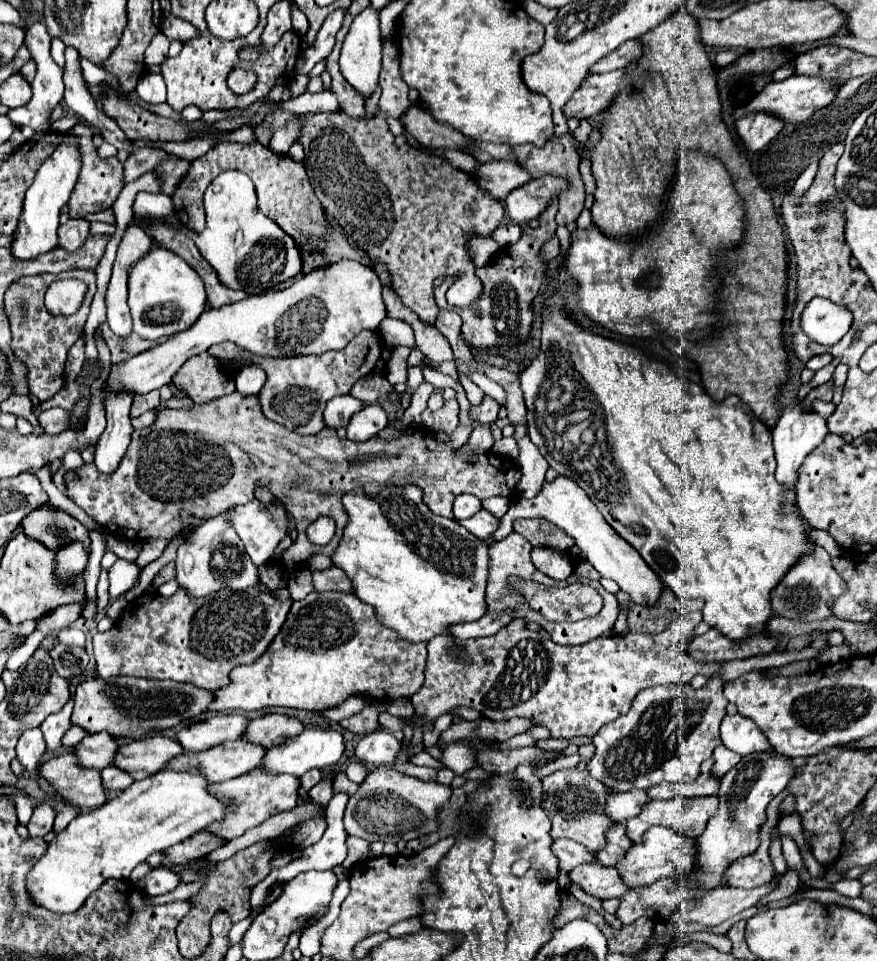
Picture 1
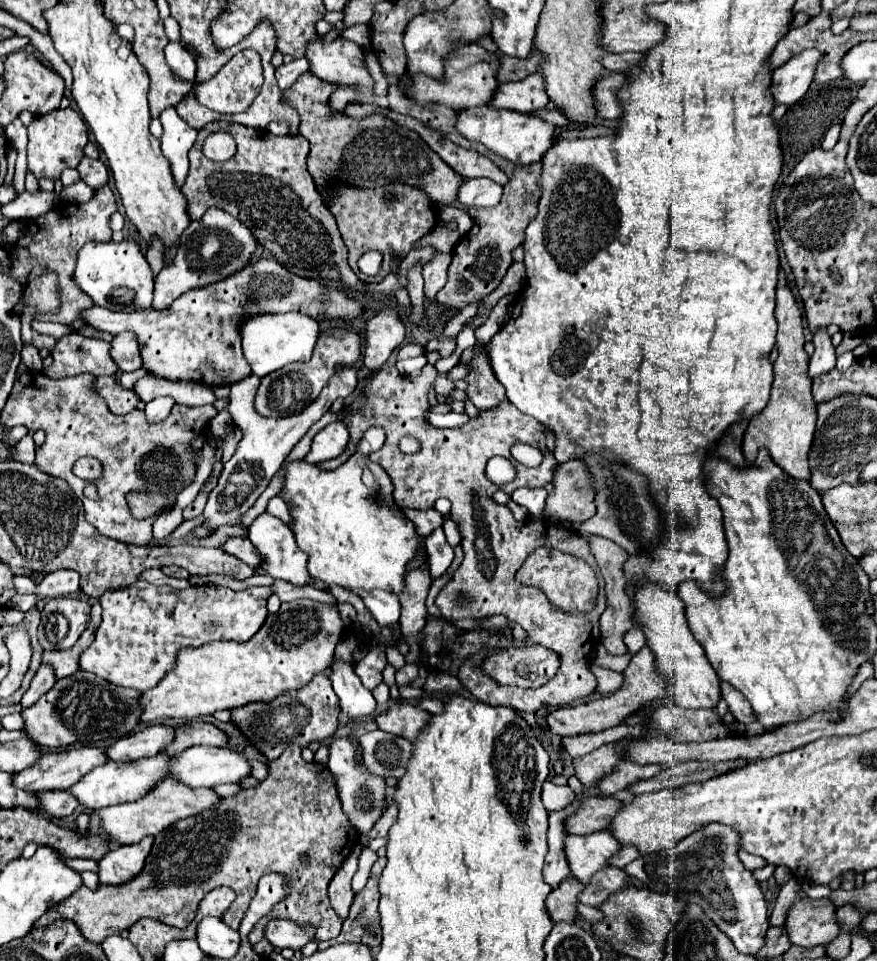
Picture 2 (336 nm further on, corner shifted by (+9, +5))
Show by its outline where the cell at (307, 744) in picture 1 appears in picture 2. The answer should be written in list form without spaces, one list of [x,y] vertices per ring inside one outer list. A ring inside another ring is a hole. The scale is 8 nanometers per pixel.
[[[206,745],[190,747],[174,755],[170,765],[170,777],[190,787],[214,787],[222,783],[238,783],[250,775],[252,775],[252,767],[250,767],[250,761],[244,757],[244,753],[228,747],[206,747]]]

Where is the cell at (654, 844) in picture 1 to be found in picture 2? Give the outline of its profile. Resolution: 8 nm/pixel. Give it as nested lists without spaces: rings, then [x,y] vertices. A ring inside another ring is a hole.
[[[598,831],[592,835],[568,835],[566,837],[566,857],[570,863],[572,875],[586,885],[590,877],[608,867],[608,861],[622,849],[614,837],[606,831]]]

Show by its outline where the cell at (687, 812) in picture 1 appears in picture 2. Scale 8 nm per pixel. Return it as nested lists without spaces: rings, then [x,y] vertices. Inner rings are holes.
[[[588,797],[582,801],[580,809],[568,817],[566,827],[572,835],[590,835],[606,829],[610,825],[610,817],[618,813],[618,805],[622,805],[614,797]]]

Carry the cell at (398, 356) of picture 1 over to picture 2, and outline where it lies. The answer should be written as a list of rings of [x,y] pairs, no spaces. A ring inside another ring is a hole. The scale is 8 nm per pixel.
[[[409,343],[405,346],[403,346],[399,351],[398,351],[398,359],[399,360],[404,360],[407,357],[417,357],[420,356],[424,353],[423,346],[415,343]]]

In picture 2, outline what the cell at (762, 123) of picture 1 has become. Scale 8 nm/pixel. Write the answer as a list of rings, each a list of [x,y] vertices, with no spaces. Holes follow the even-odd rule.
[[[806,49],[772,71],[770,93],[774,95],[774,105],[794,105],[808,91],[818,57],[820,51]]]

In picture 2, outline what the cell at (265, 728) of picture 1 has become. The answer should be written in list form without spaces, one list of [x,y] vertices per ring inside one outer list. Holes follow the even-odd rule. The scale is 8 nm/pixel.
[[[200,719],[188,721],[176,729],[176,739],[166,747],[166,753],[178,753],[182,749],[190,749],[190,745],[212,745],[212,747],[224,747],[228,745],[230,737],[222,729],[204,723]]]

